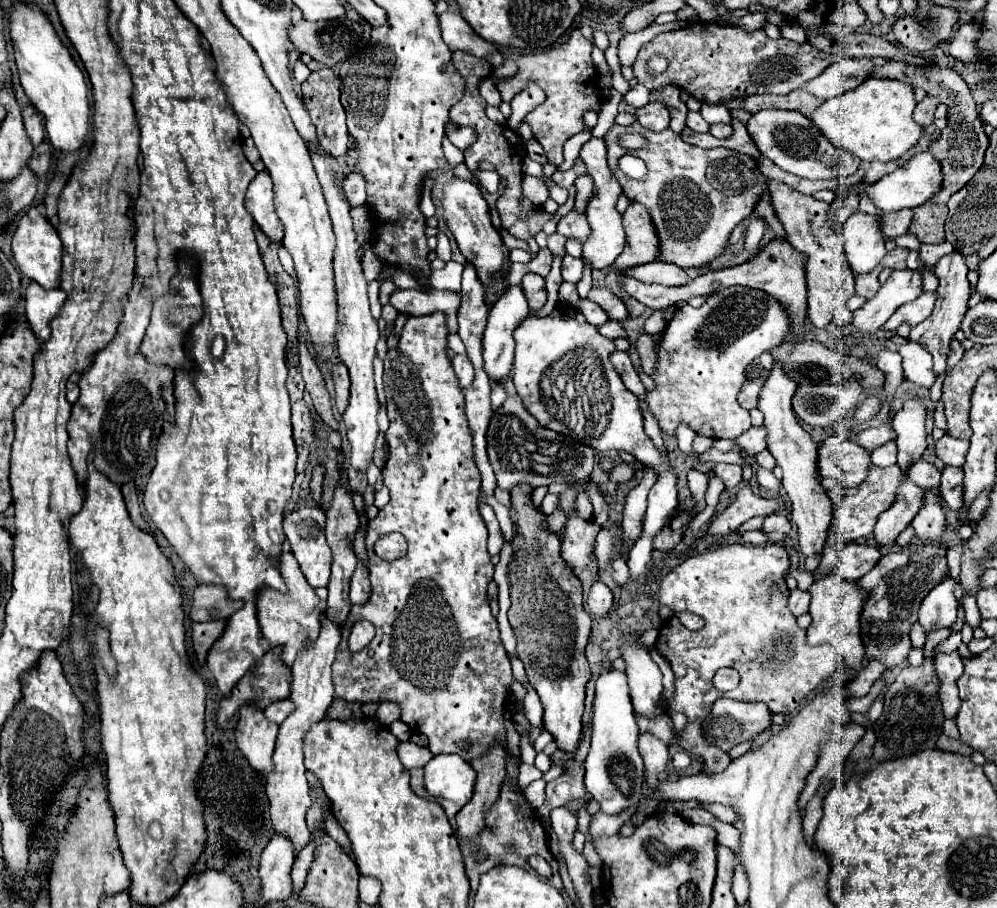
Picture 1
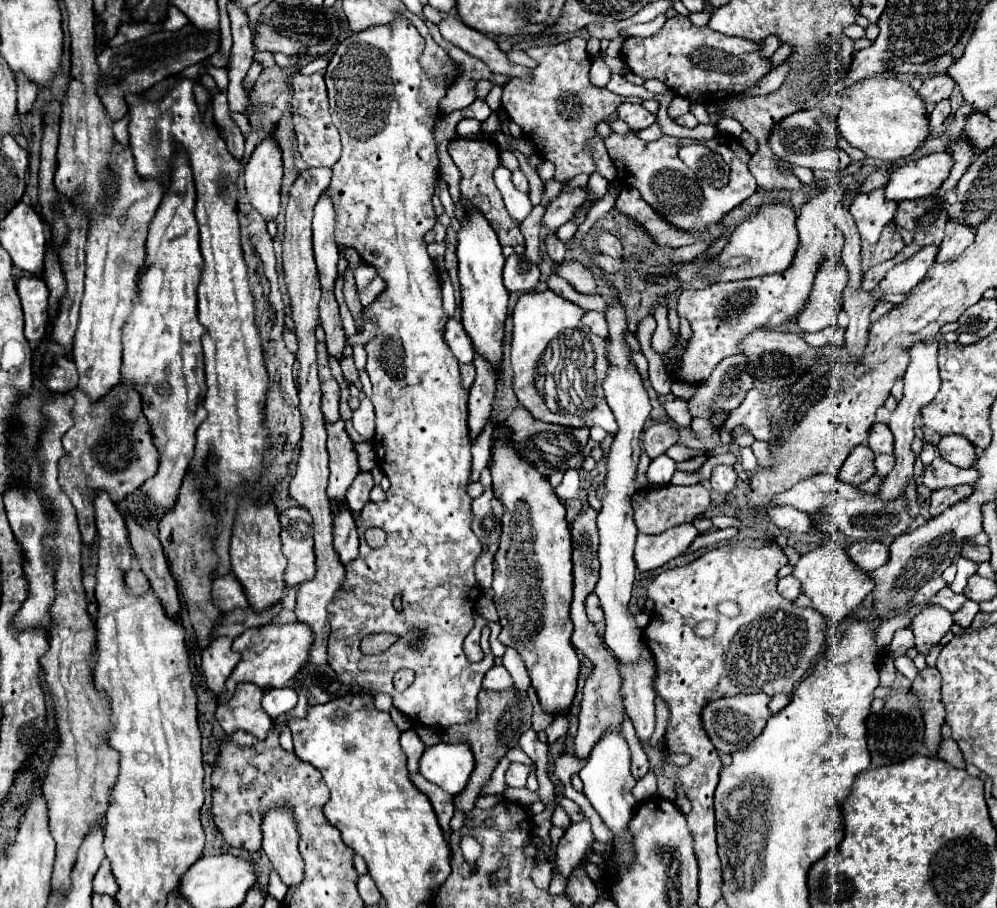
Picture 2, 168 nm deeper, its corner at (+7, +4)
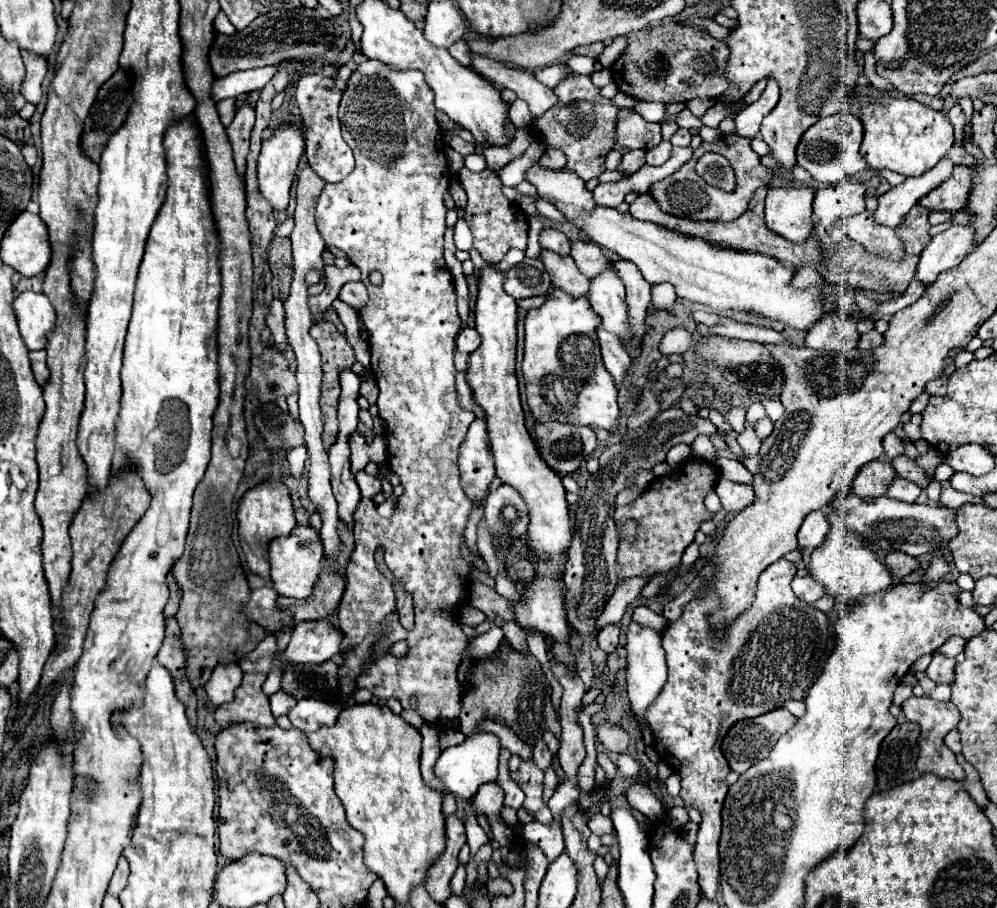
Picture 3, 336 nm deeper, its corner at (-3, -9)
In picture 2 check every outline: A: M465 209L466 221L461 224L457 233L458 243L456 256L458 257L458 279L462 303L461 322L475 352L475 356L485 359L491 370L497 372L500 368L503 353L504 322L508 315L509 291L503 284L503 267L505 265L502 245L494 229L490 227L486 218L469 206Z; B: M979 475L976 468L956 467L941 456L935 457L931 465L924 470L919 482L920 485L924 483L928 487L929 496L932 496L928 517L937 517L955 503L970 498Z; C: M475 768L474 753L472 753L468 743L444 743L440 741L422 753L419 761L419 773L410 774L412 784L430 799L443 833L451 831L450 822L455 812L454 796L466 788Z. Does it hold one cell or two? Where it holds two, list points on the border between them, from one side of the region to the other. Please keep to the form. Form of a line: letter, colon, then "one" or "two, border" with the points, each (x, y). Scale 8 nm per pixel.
A: one
B: two, border (972, 486), (970, 484), (946, 486), (930, 492)
C: two, border (419, 771), (425, 778), (434, 782), (453, 796)

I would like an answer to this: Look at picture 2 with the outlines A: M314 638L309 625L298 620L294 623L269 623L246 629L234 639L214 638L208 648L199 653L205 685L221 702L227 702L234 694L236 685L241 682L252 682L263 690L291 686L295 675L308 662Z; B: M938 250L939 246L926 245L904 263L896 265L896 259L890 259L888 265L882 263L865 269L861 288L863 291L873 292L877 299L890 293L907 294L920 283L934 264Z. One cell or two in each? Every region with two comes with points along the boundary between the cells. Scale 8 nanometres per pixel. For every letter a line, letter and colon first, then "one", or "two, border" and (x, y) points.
A: two, border (233, 639), (231, 648), (240, 655), (240, 658), (225, 681), (225, 691), (218, 697)
B: two, border (895, 264), (884, 278), (873, 291)

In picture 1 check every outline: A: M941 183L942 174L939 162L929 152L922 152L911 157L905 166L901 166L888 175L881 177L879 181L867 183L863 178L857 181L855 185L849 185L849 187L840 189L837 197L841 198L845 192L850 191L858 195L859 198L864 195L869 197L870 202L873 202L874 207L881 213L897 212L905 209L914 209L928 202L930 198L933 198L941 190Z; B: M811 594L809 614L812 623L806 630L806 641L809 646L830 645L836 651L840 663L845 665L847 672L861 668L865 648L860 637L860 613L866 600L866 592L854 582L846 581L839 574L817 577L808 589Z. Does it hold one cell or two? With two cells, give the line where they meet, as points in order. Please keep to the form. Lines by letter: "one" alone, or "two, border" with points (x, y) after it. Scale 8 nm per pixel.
A: one
B: one

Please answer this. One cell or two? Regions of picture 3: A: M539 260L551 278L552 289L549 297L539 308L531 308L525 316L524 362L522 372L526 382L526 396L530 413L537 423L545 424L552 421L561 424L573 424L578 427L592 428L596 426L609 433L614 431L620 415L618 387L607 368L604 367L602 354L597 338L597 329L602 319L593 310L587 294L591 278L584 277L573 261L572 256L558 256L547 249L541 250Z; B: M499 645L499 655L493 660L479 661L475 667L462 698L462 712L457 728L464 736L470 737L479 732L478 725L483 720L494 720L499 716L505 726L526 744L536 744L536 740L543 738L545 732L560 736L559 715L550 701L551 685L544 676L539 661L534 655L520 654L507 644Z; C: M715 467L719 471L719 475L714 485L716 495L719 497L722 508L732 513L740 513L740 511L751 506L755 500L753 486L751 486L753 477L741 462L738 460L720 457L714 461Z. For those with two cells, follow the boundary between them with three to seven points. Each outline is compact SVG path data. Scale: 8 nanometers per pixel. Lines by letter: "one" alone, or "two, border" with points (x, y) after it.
A: two, border (552, 287), (561, 289), (574, 297), (586, 296)
B: one
C: two, border (719, 475), (735, 481), (750, 485)

